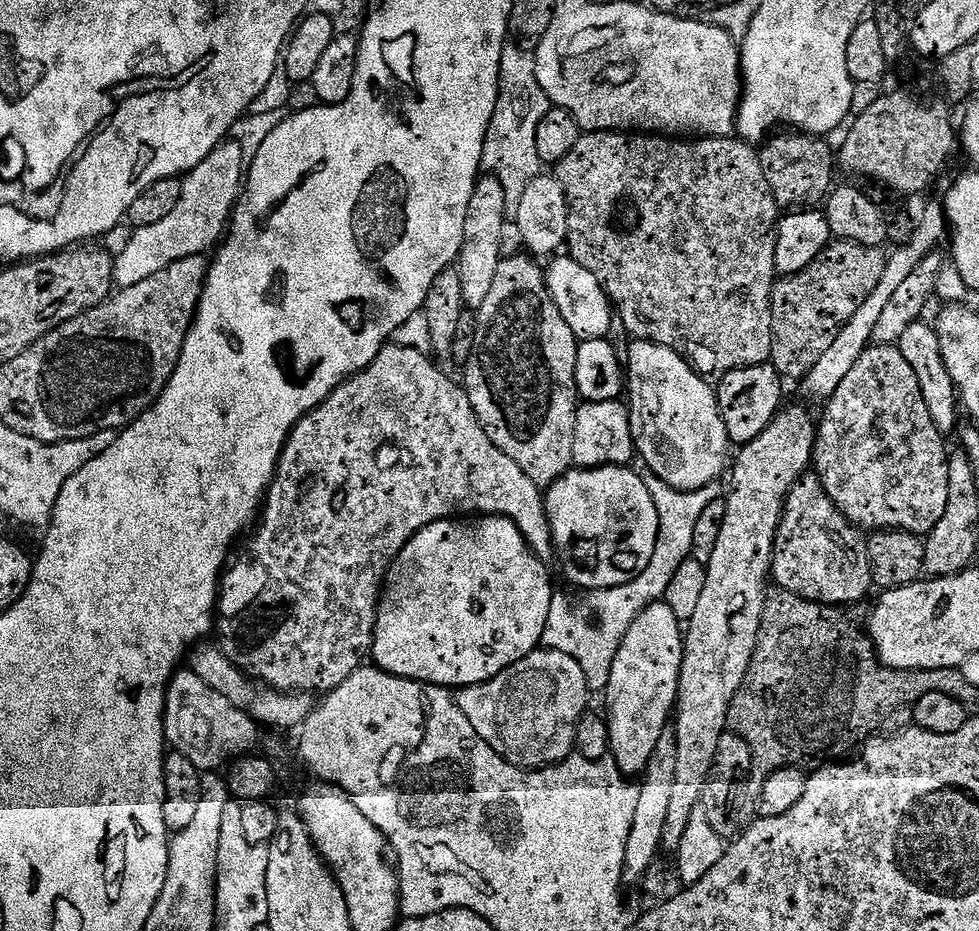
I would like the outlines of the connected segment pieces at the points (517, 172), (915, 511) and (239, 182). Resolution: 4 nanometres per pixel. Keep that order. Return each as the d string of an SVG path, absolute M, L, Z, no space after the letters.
M518 44L505 45L499 66L499 94L495 112L491 116L484 140L482 166L502 182L509 204L520 201L522 194L540 166L537 148L537 130L542 118L552 107L551 100L542 90L535 71L535 55Z
M872 346L861 355L864 360L858 357L856 363L860 365L860 368L864 368L864 372L868 372L868 376L864 376L864 380L868 380L868 384L852 384L852 392L868 392L868 396L860 396L860 404L856 404L856 408L864 408L864 424L860 424L860 436L864 436L864 440L860 440L860 444L856 444L856 448L827 448L826 446L814 448L814 468L818 470L816 472L829 499L836 504L845 519L851 521L853 525L864 530L911 530L917 534L927 534L946 511L950 467L950 460L944 457L944 440L940 437L935 422L932 421L933 409L926 406L924 395L920 389L920 377L914 374L910 362L906 362L899 347Z
M221 142L197 168L183 177L182 198L178 198L178 206L174 206L173 212L162 218L162 222L137 228L131 233L132 241L114 260L115 283L120 288L138 286L138 282L146 282L150 274L158 274L182 258L207 253L207 248L225 235L245 179L246 157L240 145Z

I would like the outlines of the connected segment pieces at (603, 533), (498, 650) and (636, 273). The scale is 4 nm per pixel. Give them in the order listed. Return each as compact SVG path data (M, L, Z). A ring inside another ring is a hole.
M573 467L547 489L554 552L580 590L620 587L638 578L653 557L659 534L658 510L639 471L630 469Z
M477 515L475 518L449 518L438 520L414 533L405 544L405 548L397 556L388 569L384 581L380 603L376 606L376 629L372 635L370 656L375 667L383 669L392 676L406 677L408 680L420 680L440 687L461 688L478 685L496 677L502 670L514 666L522 658L526 658L541 647L543 631L546 629L547 614L550 612L551 598L554 593L552 580L548 577L548 568L543 559L532 551L520 527L507 516Z
M609 130L606 132L588 132L581 135L577 144L571 148L560 160L558 165L558 179L564 185L564 192L568 195L568 238L566 241L567 251L572 259L577 260L582 266L586 266L586 270L590 270L590 274L594 274L594 278L598 278L598 282L604 288L604 292L609 301L614 305L615 311L618 313L618 320L624 323L624 328L629 332L629 337L638 340L650 340L653 344L664 344L667 348L672 348L680 353L701 376L705 378L723 377L724 373L731 372L733 368L746 368L749 366L760 366L765 363L773 355L774 345L772 343L772 289L774 281L777 279L776 271L776 229L778 227L778 205L776 196L772 193L772 187L766 182L764 177L764 168L760 165L760 157L757 149L751 143L745 142L739 138L729 138L726 136L713 136L711 138L669 138L664 134L629 134L624 130Z

